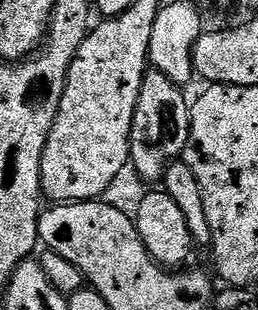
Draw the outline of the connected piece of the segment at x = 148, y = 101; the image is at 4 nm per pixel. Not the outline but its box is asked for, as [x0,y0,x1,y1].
[128,71,191,182]

